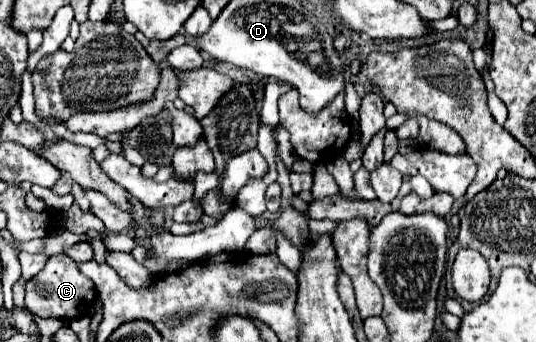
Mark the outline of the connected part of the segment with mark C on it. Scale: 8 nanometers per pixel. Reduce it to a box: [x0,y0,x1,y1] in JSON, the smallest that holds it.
[25,255,97,321]

